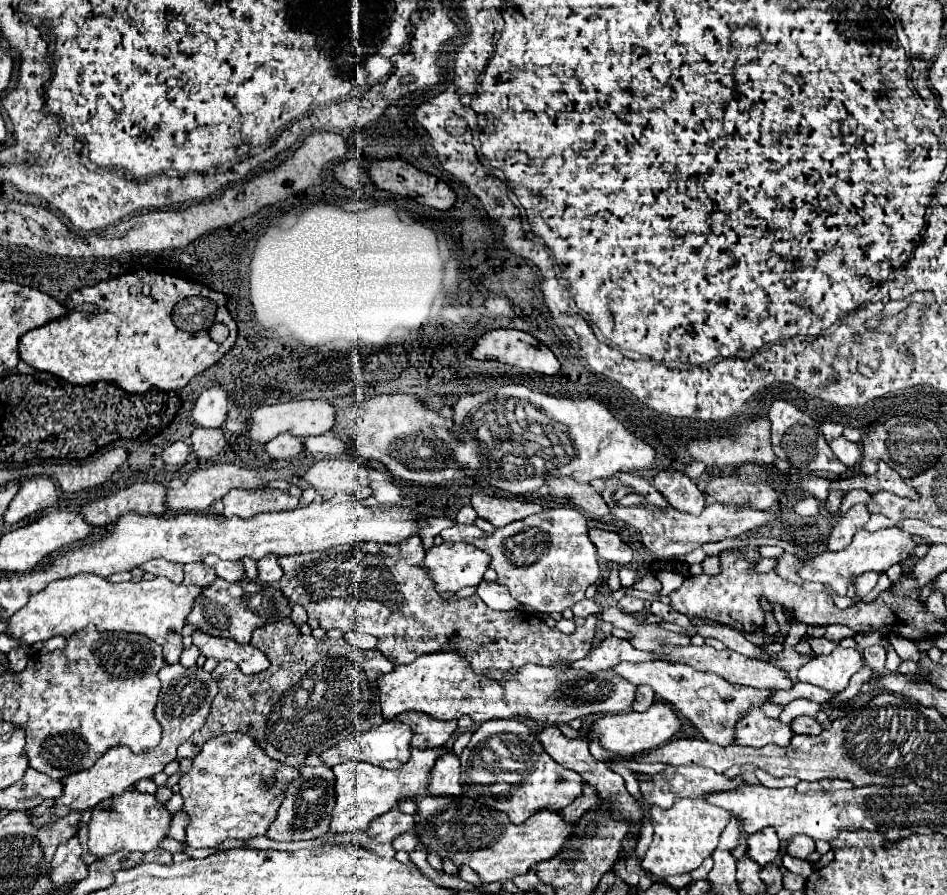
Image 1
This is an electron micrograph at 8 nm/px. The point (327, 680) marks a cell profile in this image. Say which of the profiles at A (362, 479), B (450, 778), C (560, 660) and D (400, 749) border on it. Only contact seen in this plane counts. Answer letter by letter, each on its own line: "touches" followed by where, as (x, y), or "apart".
A: apart
B: apart
C: touches (385, 656)
D: touches (351, 734)

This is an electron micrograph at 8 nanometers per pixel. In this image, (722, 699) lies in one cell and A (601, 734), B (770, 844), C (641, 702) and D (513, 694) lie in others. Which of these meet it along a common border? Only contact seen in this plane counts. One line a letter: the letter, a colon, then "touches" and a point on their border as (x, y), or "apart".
A: touches (669, 705)
B: apart
C: touches (651, 689)
D: touches (622, 677)

